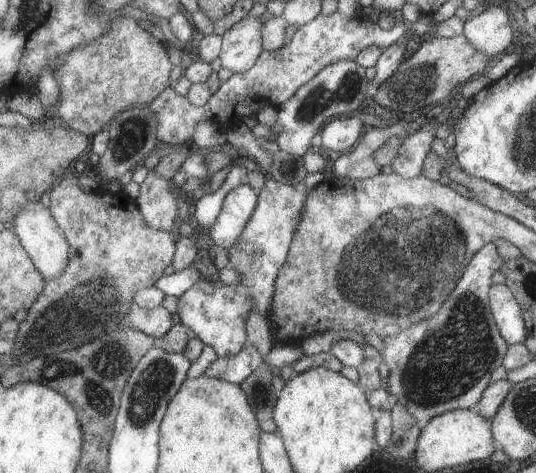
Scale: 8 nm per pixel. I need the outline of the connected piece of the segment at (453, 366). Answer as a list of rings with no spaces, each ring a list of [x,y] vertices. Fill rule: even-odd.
[[[498,244],[482,246],[460,276],[442,308],[404,334],[384,338],[384,362],[390,370],[388,388],[392,404],[404,404],[418,420],[434,420],[452,410],[472,410],[482,392],[490,386],[490,372],[502,366],[506,340],[494,326],[492,308],[488,308],[490,276],[502,266]]]

